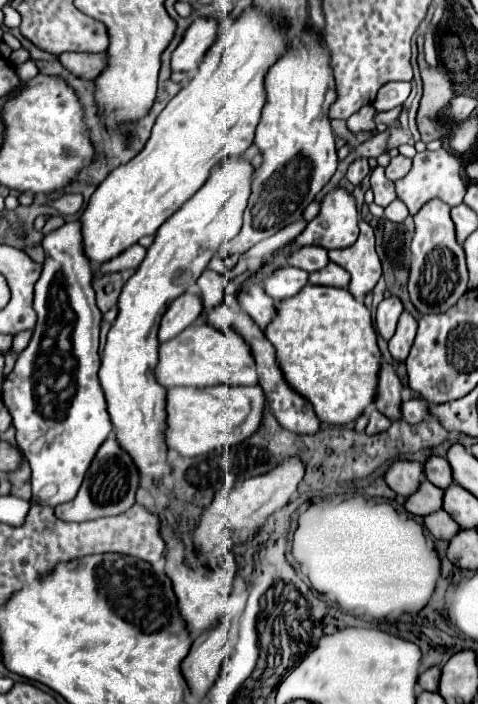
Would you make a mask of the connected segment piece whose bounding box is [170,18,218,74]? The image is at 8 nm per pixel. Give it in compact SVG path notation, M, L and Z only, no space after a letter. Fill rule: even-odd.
M196 18L194 24L184 32L182 42L172 52L172 70L182 70L194 74L206 50L214 44L218 36L218 20L214 18Z

